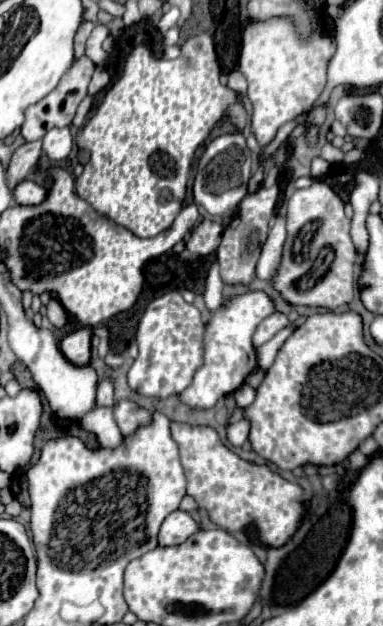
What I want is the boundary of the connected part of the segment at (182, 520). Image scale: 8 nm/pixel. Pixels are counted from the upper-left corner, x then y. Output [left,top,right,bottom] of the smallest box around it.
[159,510,199,546]

